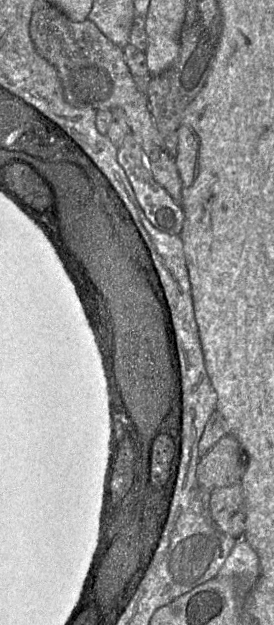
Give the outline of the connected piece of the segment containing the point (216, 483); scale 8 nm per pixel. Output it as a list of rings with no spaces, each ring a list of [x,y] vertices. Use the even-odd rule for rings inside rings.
[[[222,437],[197,465],[196,477],[208,492],[233,486],[241,481],[246,467],[245,455],[237,439]]]

